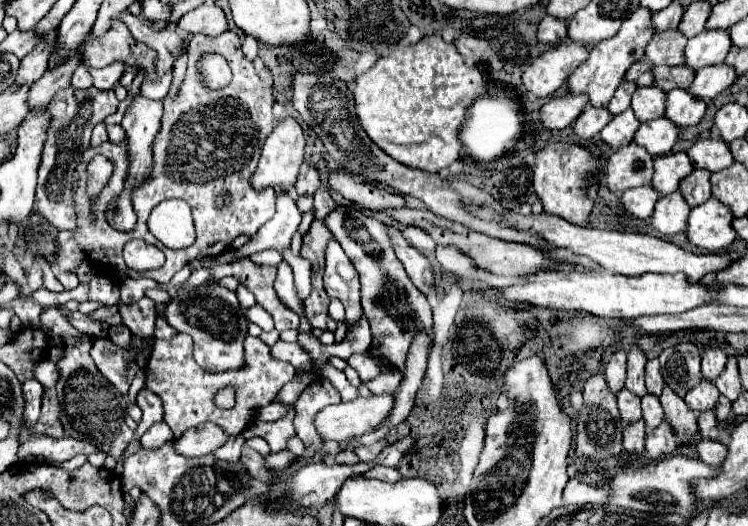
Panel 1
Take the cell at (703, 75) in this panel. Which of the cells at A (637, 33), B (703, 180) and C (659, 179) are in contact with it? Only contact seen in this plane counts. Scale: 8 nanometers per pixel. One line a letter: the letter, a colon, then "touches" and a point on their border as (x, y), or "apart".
A: apart
B: apart
C: apart

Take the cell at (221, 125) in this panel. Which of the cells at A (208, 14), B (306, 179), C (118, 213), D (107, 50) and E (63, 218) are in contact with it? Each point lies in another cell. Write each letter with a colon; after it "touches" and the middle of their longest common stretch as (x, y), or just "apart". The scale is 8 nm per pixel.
A: touches (209, 35)
B: apart
C: touches (132, 209)
D: apart
E: touches (74, 186)

